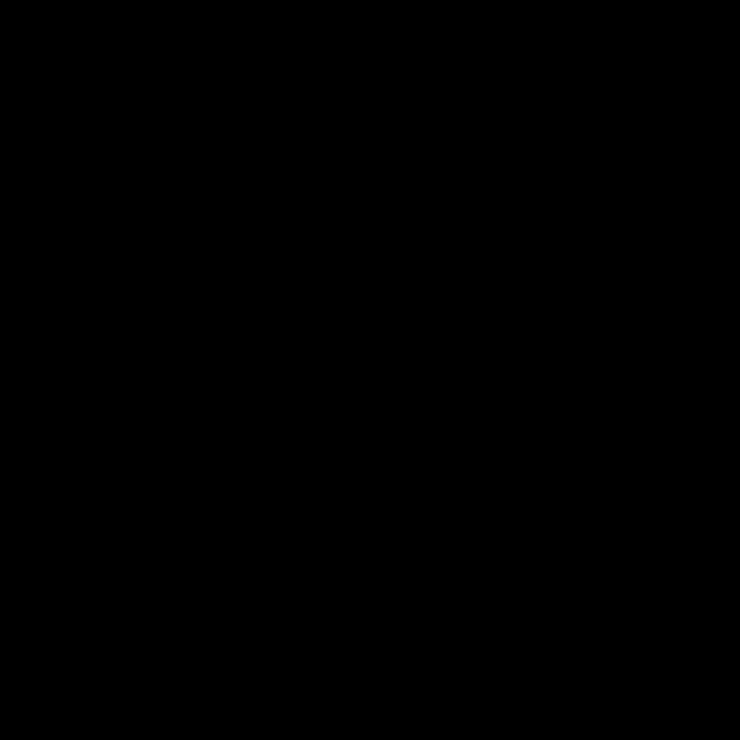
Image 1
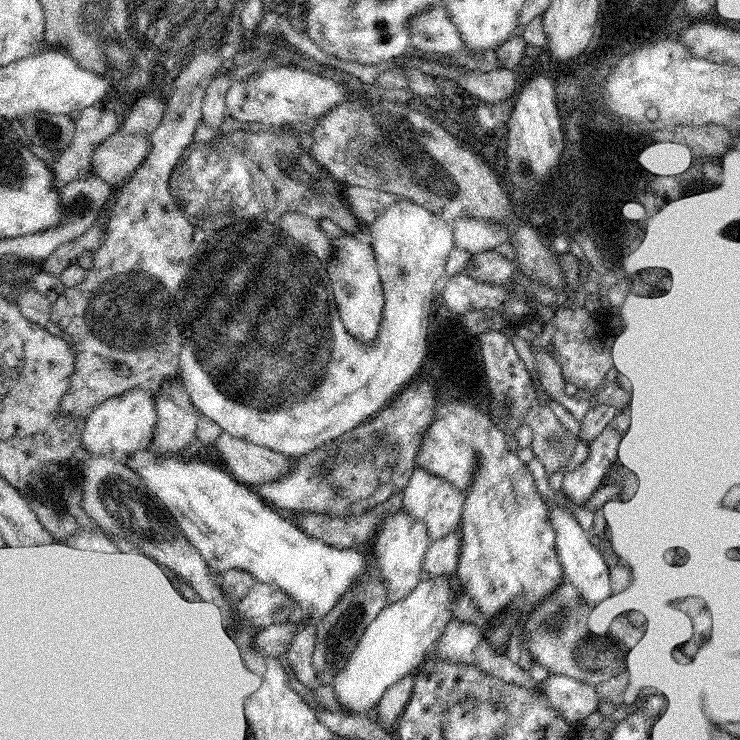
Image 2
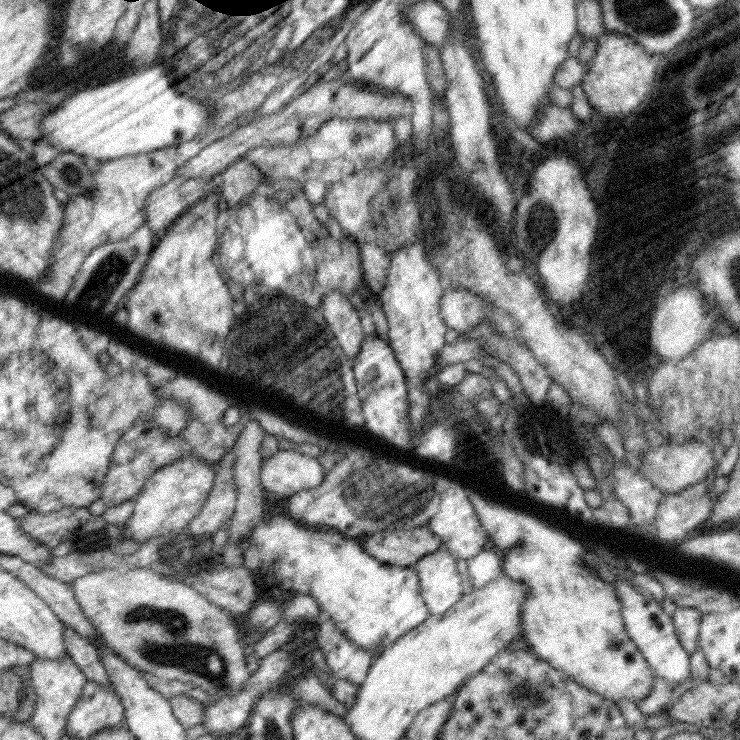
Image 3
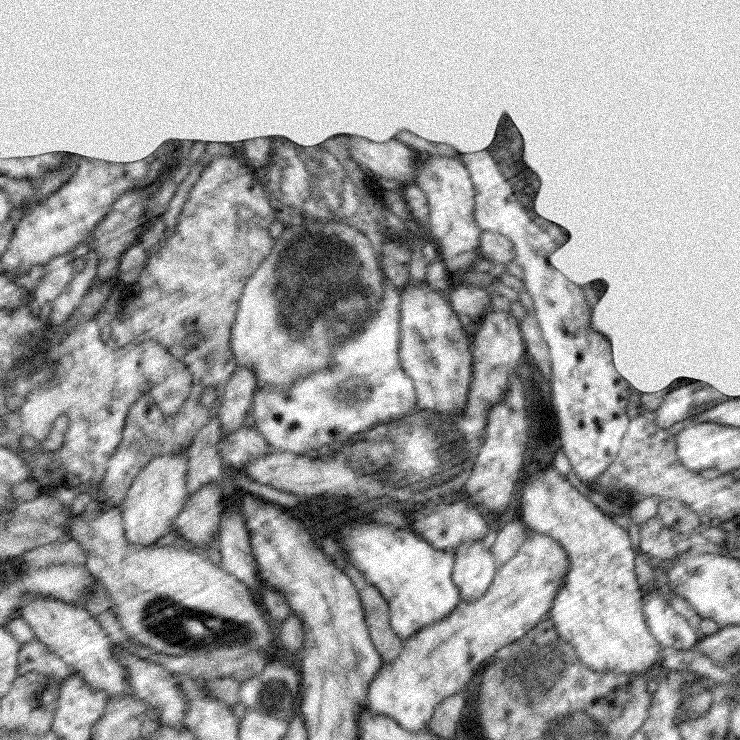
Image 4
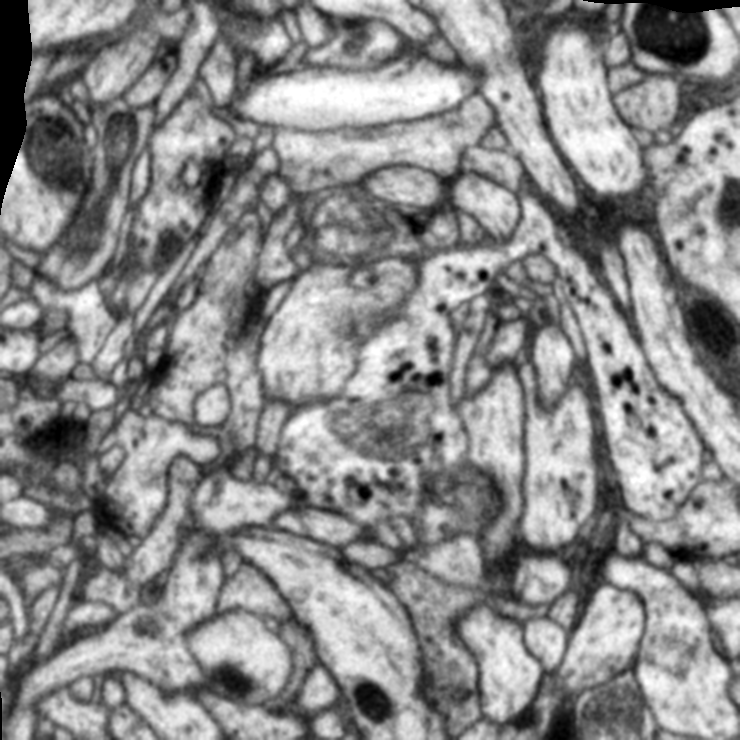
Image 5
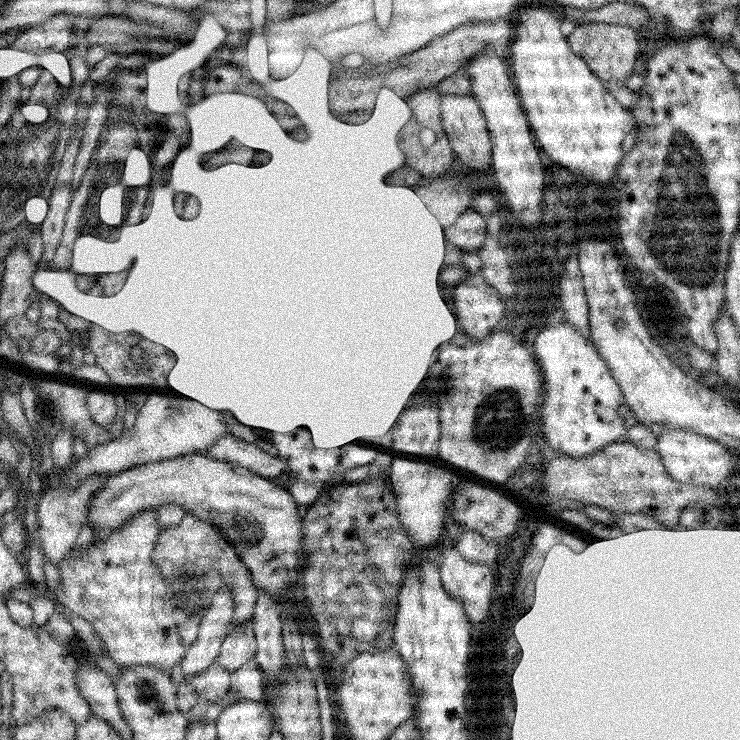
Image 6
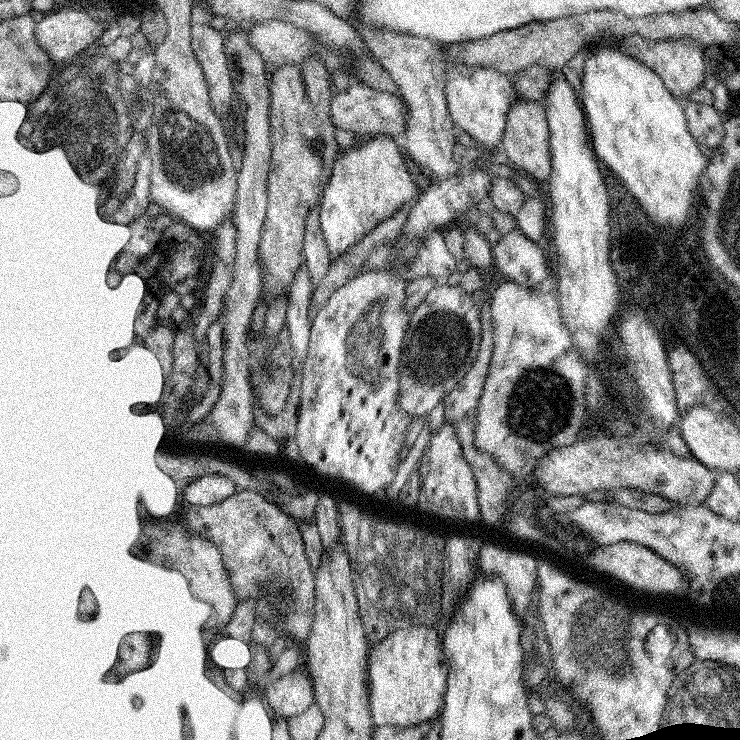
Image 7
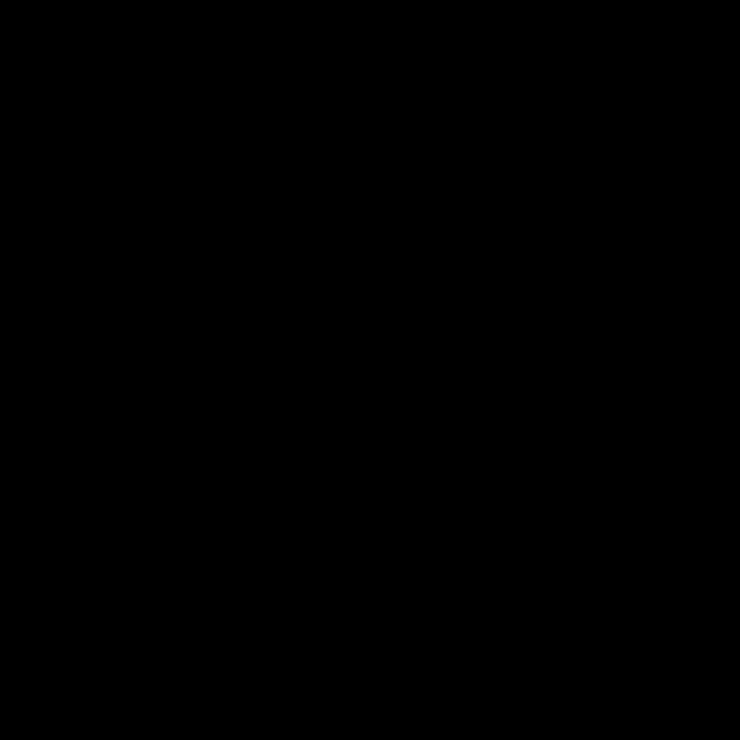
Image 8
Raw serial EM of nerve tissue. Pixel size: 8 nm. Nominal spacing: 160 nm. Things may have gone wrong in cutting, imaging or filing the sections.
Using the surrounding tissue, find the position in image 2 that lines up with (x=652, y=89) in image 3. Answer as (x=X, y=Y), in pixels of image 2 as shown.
(x=593, y=38)

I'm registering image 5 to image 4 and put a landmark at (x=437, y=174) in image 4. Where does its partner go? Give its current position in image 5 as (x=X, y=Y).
(x=490, y=201)

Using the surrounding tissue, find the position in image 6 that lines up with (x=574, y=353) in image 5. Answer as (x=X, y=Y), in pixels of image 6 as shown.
(x=509, y=325)

